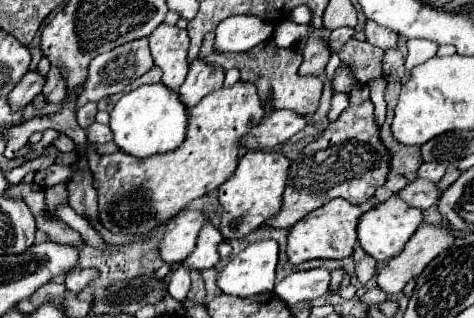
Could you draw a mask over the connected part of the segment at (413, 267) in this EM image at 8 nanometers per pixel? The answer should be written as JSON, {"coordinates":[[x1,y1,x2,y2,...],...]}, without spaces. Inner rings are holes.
{"coordinates":[[420,225,418,231,410,237,406,247,390,259,384,267,376,271,376,285,388,295,396,295,404,285,418,277,420,271,446,247,450,247,456,235,446,229,446,225]]}

